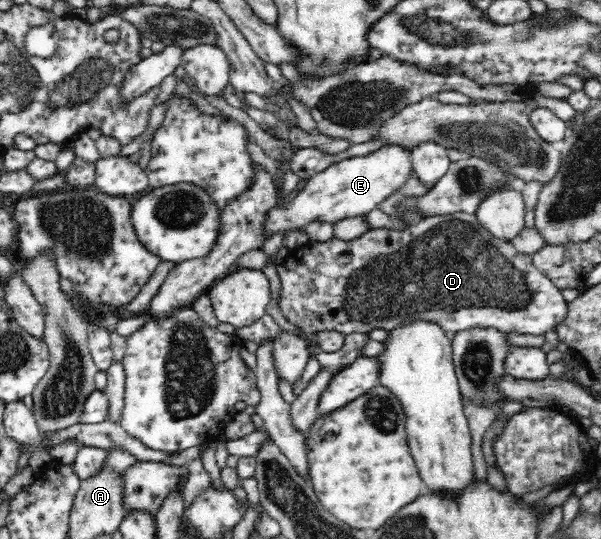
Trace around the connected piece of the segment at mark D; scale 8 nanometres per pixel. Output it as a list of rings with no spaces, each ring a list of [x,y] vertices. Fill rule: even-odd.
[[[455,212],[447,215],[431,216],[417,224],[411,226],[407,230],[387,229],[380,227],[368,229],[363,232],[357,239],[343,240],[341,237],[329,238],[327,242],[311,242],[299,248],[293,248],[286,255],[284,261],[277,265],[279,277],[281,278],[282,290],[280,292],[280,310],[285,316],[287,322],[291,322],[293,326],[297,326],[303,333],[315,333],[316,331],[339,331],[349,335],[351,333],[367,334],[373,328],[381,328],[385,332],[391,328],[395,328],[401,320],[409,320],[411,316],[420,318],[421,320],[436,320],[447,332],[447,334],[455,334],[463,328],[477,328],[477,326],[496,326],[501,330],[517,334],[531,334],[535,336],[544,335],[546,332],[556,331],[560,324],[569,314],[569,302],[565,300],[562,289],[557,288],[549,277],[533,265],[530,255],[519,253],[511,243],[496,240],[489,232],[477,223],[474,214],[467,212]]]

